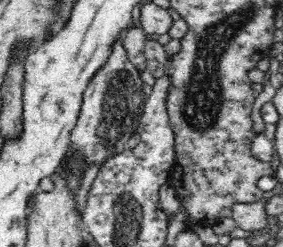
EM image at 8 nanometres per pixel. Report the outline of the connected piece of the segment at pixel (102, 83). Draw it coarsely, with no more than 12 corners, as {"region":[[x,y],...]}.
{"region":[[122,44],[83,93],[65,156],[127,152],[147,97]]}

